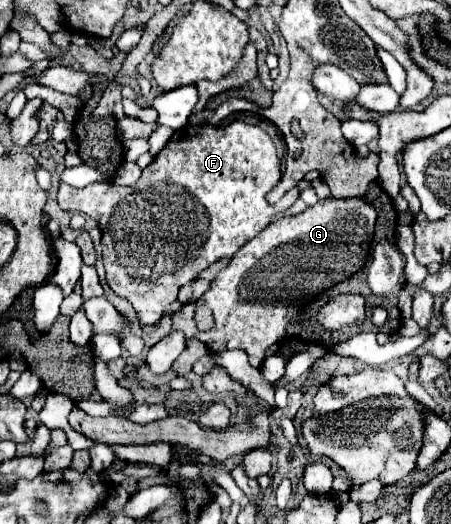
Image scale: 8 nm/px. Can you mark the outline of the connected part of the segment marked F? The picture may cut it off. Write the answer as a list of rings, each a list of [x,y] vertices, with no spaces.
[[[232,122],[228,126],[192,126],[192,124],[186,124],[184,128],[176,130],[172,134],[172,138],[168,140],[168,144],[164,146],[164,150],[152,160],[150,166],[144,168],[142,172],[142,178],[134,184],[134,188],[112,188],[112,184],[108,182],[102,182],[102,184],[90,184],[86,188],[74,188],[74,186],[68,186],[68,184],[60,184],[60,190],[58,190],[58,204],[62,210],[70,210],[70,212],[82,212],[82,214],[88,214],[90,218],[96,218],[98,224],[100,224],[100,230],[102,230],[102,258],[104,258],[104,268],[106,268],[106,280],[108,280],[108,286],[118,294],[118,296],[124,296],[132,302],[134,310],[138,312],[140,316],[140,324],[156,324],[166,306],[170,306],[176,296],[178,296],[178,290],[192,282],[200,272],[204,272],[212,262],[220,260],[220,258],[228,258],[228,256],[234,256],[248,240],[252,240],[256,234],[260,234],[272,220],[272,216],[288,210],[296,200],[298,200],[298,190],[290,190],[286,192],[276,204],[270,204],[266,200],[266,194],[270,190],[274,190],[280,182],[280,160],[276,156],[276,148],[272,144],[272,138],[268,136],[268,132],[264,132],[262,128],[258,126],[252,126],[252,124],[246,124],[246,122]]]

